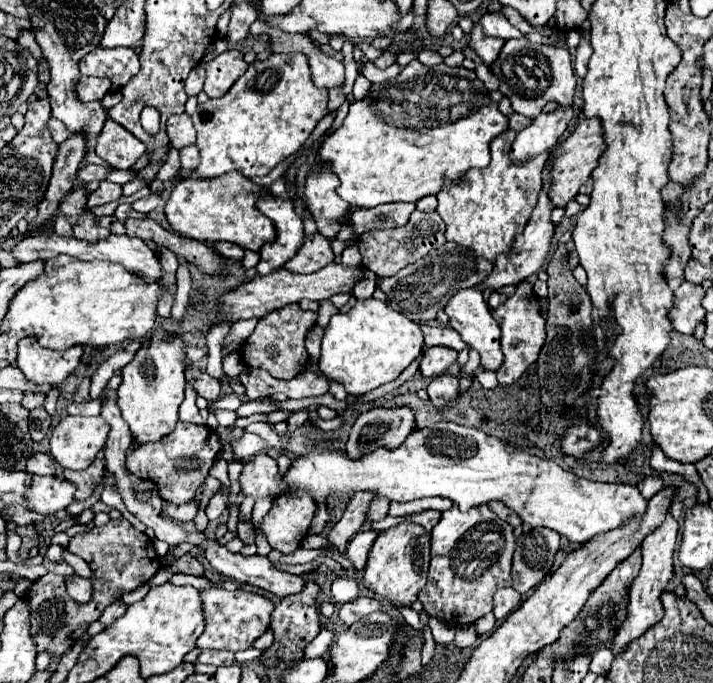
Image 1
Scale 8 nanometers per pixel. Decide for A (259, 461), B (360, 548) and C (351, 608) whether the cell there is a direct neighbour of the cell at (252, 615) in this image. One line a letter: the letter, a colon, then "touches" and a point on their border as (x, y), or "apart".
A: apart
B: apart
C: apart

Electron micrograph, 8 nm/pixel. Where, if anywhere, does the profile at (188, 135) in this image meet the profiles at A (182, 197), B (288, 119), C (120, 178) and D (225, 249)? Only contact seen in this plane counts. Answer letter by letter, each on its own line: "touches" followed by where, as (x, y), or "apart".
A: apart
B: touches (195, 128)
C: apart
D: apart

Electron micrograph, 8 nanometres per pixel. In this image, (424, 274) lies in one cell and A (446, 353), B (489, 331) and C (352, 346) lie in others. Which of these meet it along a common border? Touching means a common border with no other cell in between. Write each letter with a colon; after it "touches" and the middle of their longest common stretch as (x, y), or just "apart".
A: apart
B: touches (456, 292)
C: touches (401, 312)

